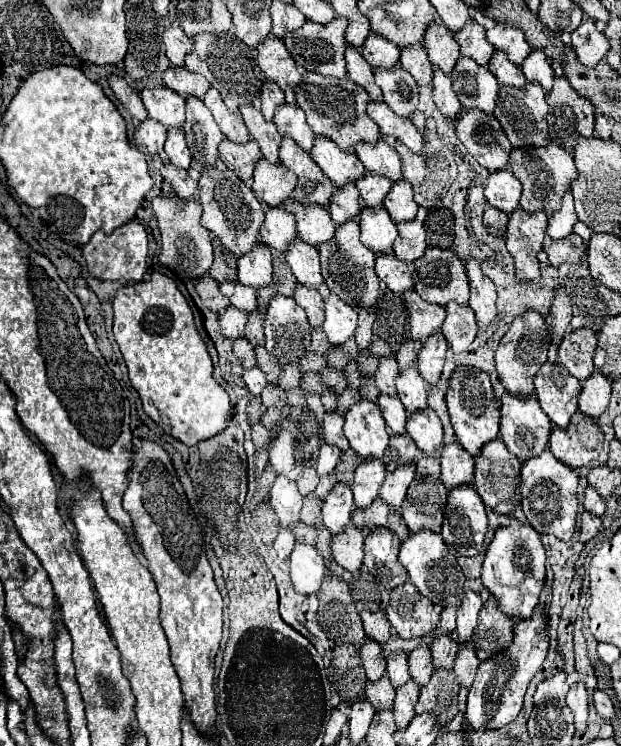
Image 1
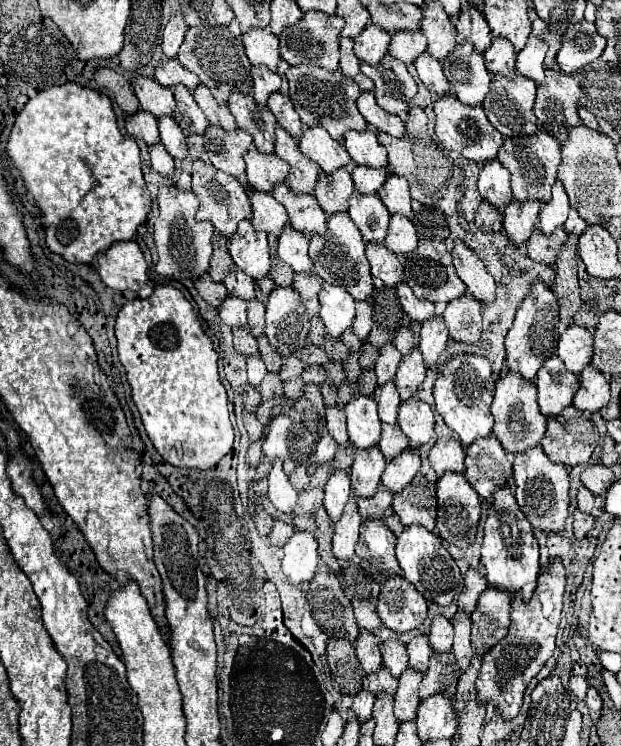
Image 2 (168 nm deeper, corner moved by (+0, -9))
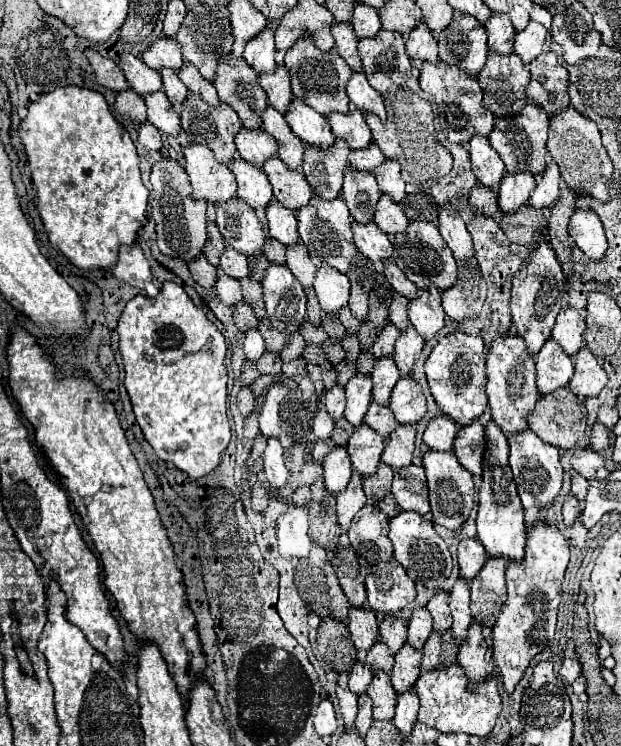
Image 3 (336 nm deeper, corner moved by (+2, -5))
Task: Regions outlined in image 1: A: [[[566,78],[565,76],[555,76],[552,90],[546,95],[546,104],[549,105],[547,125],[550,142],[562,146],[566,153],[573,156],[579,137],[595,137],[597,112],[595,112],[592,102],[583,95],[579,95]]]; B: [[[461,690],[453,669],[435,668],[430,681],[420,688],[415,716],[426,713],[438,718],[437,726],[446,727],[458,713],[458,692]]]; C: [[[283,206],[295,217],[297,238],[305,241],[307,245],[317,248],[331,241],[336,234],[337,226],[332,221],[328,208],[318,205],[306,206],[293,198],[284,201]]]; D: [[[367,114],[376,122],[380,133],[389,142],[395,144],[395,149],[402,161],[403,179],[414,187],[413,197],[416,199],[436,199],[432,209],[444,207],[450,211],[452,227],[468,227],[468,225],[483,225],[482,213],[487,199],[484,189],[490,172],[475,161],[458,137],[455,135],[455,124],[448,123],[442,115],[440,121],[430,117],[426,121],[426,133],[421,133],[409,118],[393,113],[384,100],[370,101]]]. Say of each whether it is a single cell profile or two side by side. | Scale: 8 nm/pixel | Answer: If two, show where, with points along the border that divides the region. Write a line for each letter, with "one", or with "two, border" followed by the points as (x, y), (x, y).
A: one
B: one
C: one
D: two, border (423, 138), (421, 153), (414, 152), (400, 141), (395, 144)

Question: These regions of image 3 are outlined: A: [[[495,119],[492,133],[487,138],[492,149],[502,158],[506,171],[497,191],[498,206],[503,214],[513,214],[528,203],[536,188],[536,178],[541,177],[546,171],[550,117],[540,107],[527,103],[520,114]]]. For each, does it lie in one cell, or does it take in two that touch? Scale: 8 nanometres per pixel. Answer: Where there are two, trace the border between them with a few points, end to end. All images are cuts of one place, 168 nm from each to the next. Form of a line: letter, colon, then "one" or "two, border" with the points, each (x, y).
A: two, border (506, 172), (529, 172), (536, 177)

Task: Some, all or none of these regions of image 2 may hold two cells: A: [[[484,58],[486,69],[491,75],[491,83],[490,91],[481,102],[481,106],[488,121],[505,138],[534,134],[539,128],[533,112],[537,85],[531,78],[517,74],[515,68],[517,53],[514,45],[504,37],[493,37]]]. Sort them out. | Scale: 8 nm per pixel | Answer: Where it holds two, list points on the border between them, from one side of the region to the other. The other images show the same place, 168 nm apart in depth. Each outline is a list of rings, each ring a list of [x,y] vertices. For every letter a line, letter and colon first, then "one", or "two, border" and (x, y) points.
A: two, border (516, 74), (511, 77), (503, 76), (500, 73), (493, 73), (491, 75)

